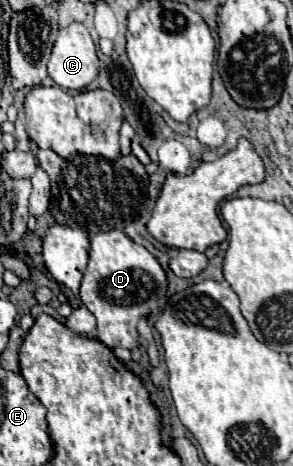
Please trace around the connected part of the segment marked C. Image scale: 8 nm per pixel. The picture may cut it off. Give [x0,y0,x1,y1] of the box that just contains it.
[49,22,99,90]

